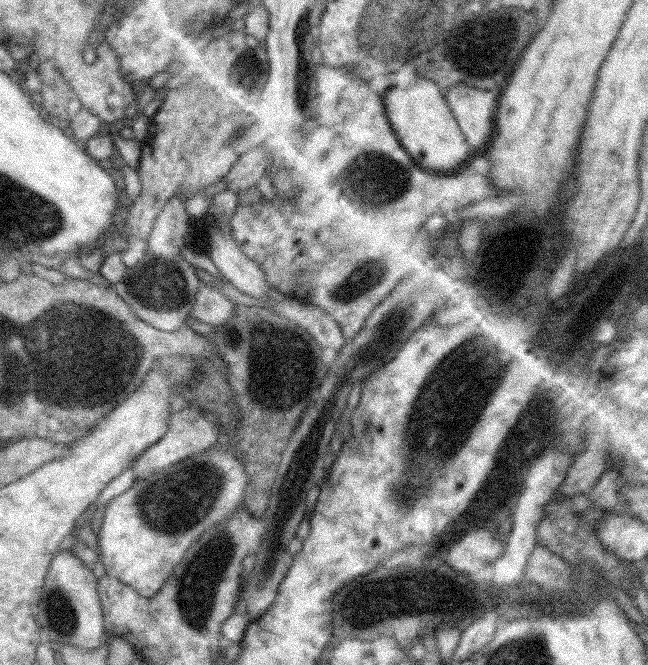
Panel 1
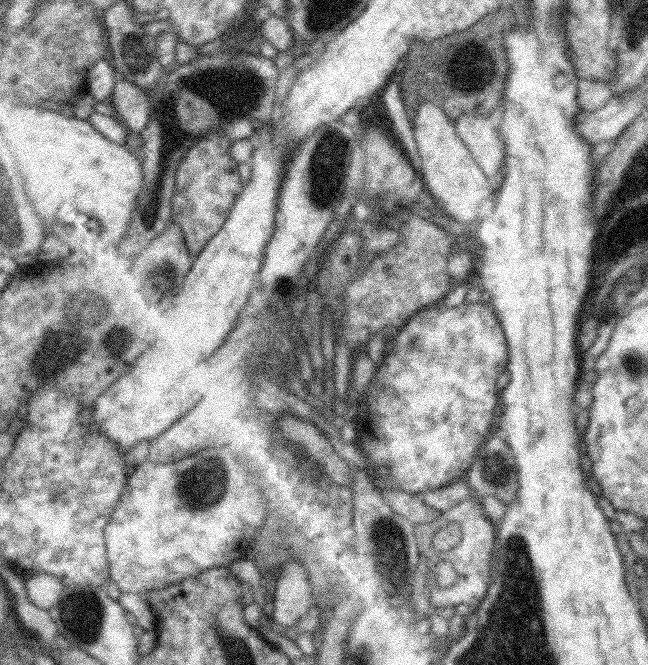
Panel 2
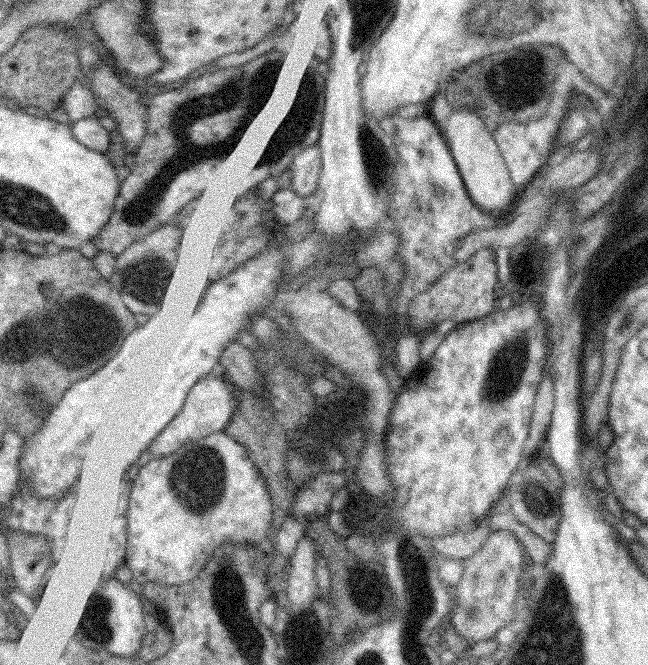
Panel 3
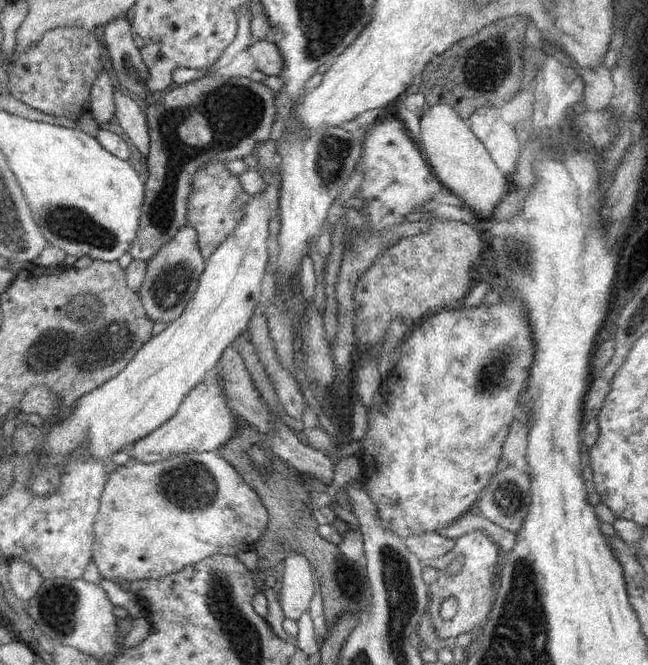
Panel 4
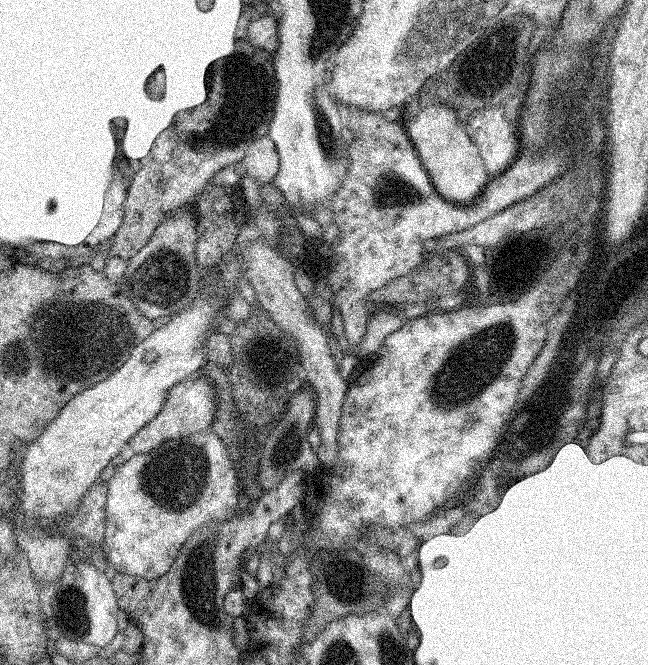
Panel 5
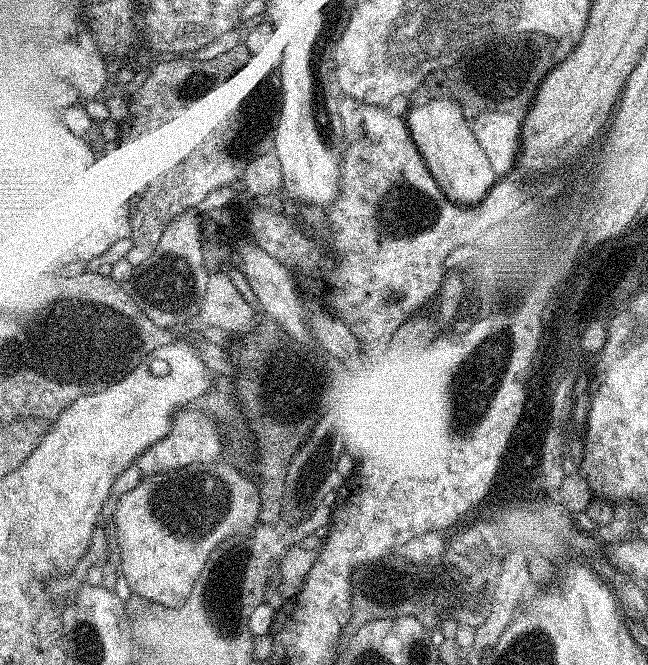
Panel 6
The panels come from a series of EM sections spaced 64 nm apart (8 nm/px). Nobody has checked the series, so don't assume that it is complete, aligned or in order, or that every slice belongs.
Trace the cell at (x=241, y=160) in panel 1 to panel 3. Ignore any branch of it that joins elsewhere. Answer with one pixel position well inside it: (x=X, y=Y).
(x=306, y=169)

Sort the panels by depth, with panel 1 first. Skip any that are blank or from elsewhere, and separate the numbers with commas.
1, 6, 5, 3, 4, 2

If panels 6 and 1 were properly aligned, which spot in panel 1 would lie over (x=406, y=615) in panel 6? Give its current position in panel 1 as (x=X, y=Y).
(x=382, y=631)

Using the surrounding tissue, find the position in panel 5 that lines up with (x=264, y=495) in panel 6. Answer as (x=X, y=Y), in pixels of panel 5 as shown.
(x=236, y=469)

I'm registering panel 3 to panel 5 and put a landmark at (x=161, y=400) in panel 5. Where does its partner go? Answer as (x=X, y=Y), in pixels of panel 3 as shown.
(x=174, y=404)

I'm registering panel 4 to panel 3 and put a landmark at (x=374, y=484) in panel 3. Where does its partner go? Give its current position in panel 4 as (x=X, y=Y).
(x=354, y=502)

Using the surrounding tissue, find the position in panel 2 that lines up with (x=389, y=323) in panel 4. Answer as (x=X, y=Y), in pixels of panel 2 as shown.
(x=382, y=317)

